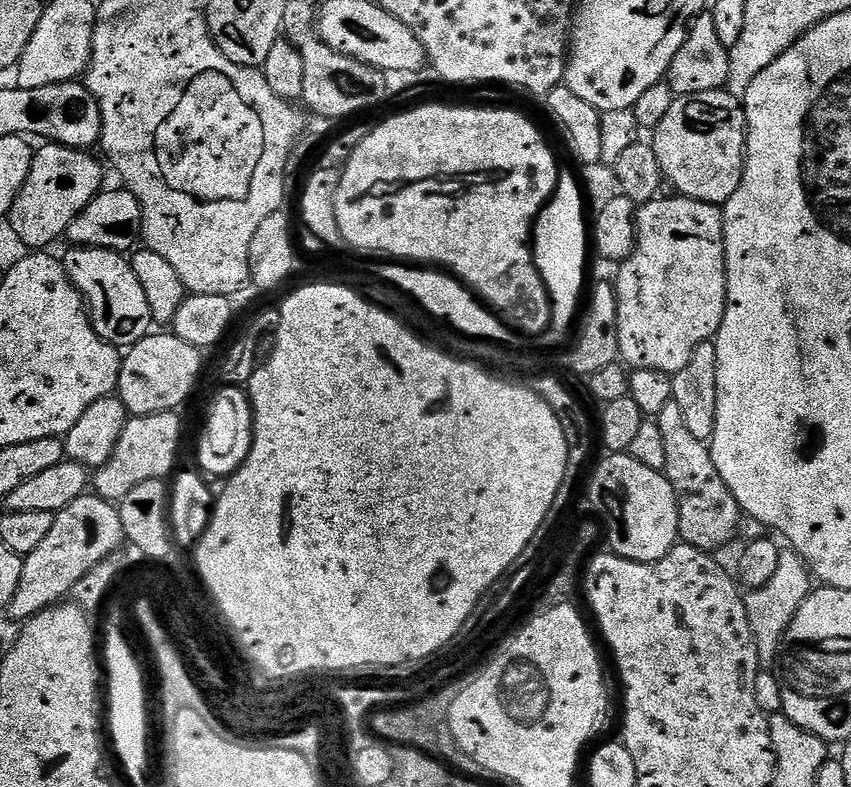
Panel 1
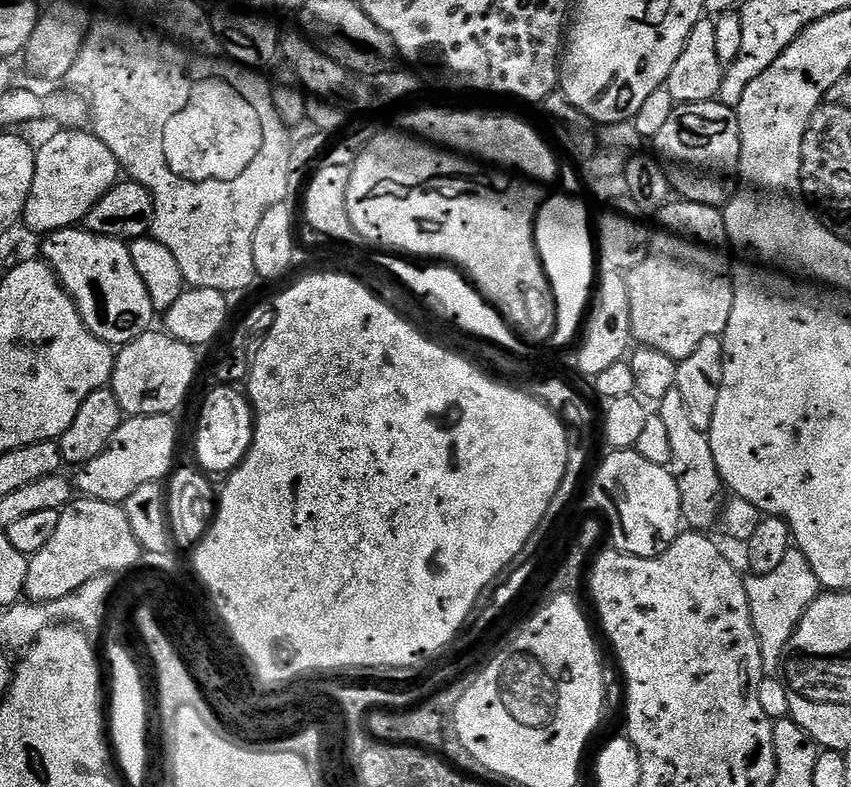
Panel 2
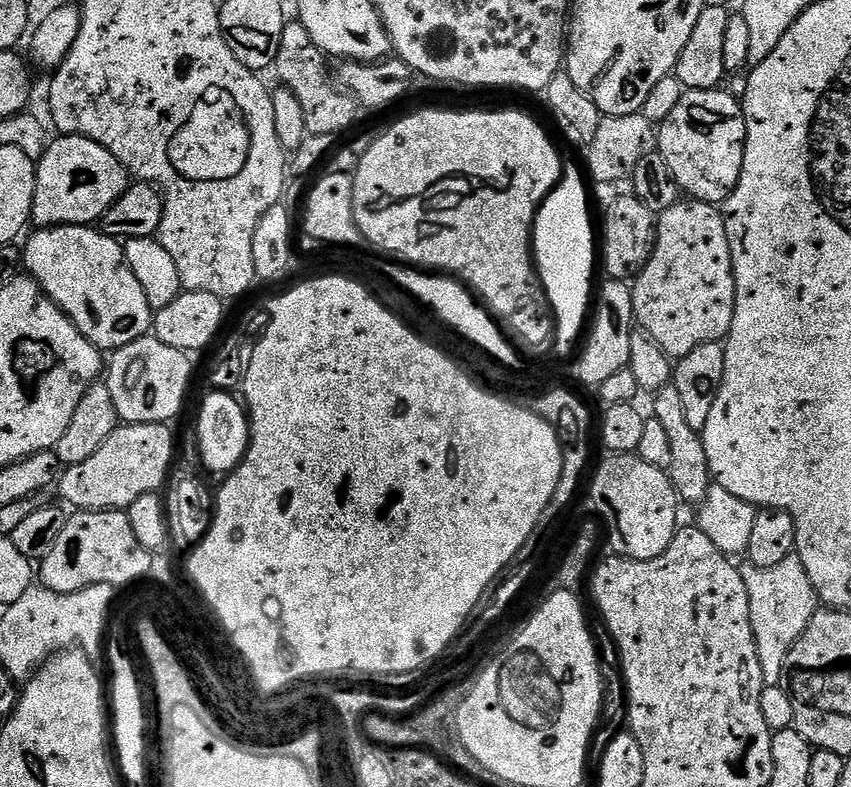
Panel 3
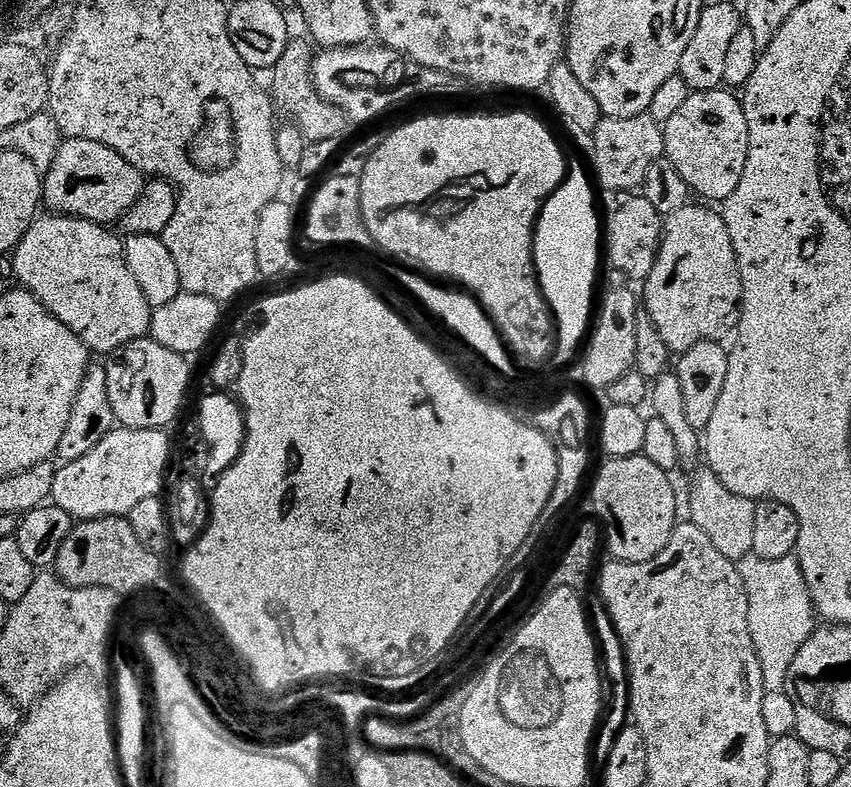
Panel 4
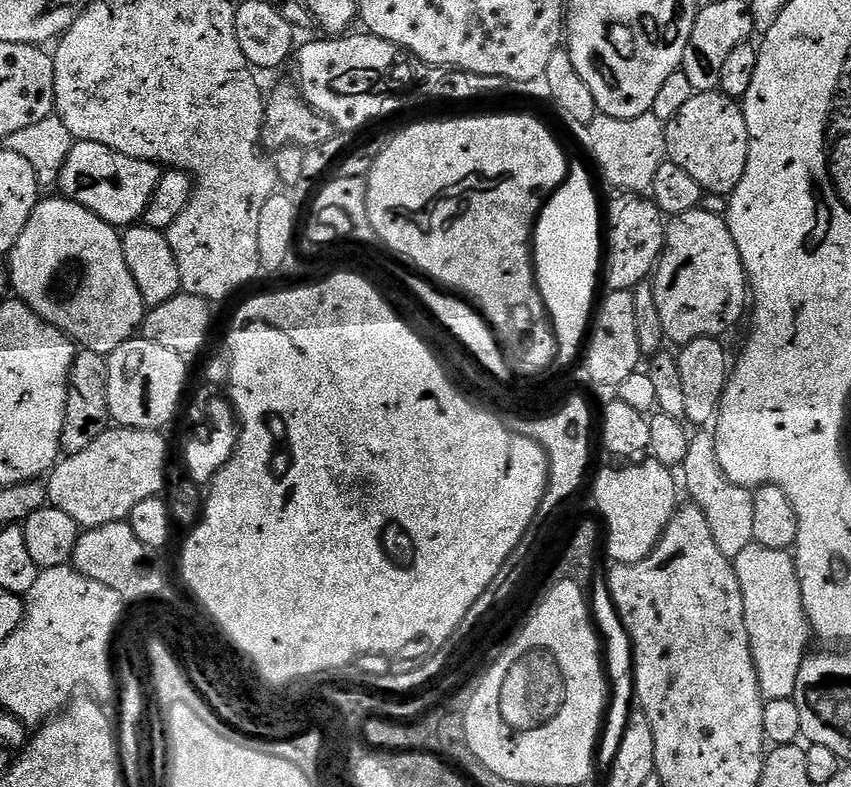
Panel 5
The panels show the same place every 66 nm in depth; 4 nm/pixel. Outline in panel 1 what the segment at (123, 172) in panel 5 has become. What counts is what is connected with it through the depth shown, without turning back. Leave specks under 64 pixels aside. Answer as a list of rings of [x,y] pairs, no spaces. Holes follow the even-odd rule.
[[[65,144],[43,145],[35,149],[30,174],[8,213],[7,223],[14,226],[14,234],[26,242],[30,250],[44,250],[68,231],[70,222],[90,206],[90,202],[102,190],[104,172],[93,153],[78,148],[68,148]]]

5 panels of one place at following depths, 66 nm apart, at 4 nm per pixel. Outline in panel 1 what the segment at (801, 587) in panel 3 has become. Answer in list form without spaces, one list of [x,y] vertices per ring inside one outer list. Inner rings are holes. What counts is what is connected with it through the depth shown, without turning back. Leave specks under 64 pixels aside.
[[[783,547],[780,551],[777,572],[770,578],[766,585],[751,589],[744,599],[747,620],[750,622],[751,634],[759,654],[761,667],[768,668],[775,663],[775,658],[780,650],[780,640],[784,636],[790,621],[793,620],[798,606],[805,601],[812,591],[812,576],[808,566],[804,563],[795,549]]]

